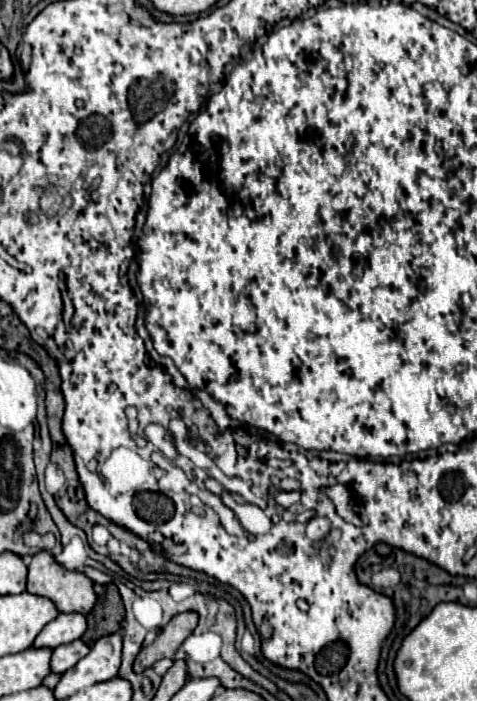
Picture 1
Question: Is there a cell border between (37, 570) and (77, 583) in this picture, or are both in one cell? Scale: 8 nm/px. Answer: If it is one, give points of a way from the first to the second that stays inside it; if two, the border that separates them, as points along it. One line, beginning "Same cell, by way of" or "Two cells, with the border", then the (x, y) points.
Same cell, by way of (56, 577)

